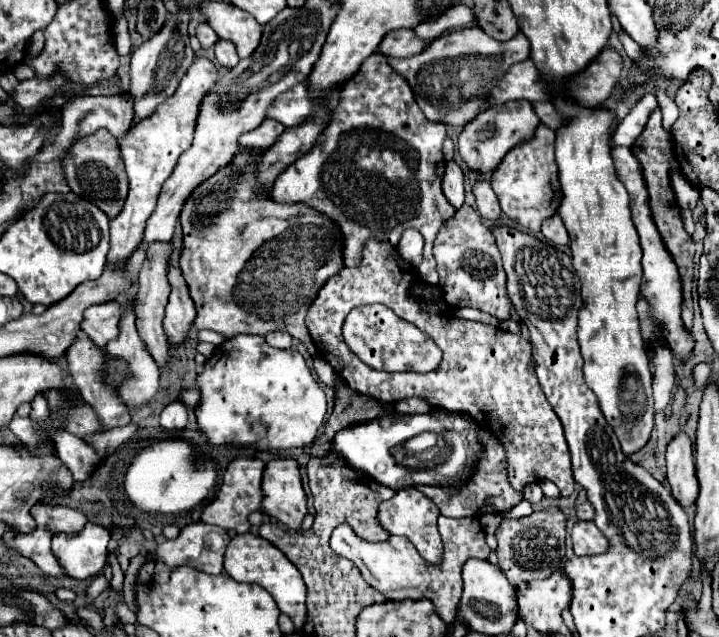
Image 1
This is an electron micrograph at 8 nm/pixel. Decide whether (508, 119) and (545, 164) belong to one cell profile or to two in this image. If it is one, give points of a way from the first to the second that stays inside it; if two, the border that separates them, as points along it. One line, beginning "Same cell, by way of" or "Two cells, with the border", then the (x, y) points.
Two cells, with the border (489, 178), (490, 174), (501, 163), (503, 157), (513, 147), (517, 147), (518, 144), (526, 143), (532, 139), (536, 128), (542, 122)

